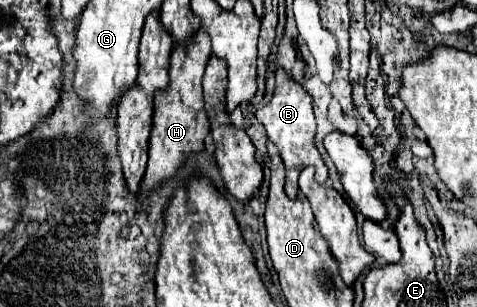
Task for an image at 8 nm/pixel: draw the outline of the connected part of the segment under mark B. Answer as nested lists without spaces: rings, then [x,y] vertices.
[[[277,69],[275,73],[277,77],[277,85],[275,85],[275,93],[273,99],[255,111],[255,117],[263,123],[269,139],[277,145],[279,155],[285,163],[287,169],[287,181],[285,181],[285,193],[289,199],[297,199],[299,195],[299,185],[297,185],[297,177],[301,173],[301,167],[305,165],[313,165],[315,167],[315,179],[319,183],[327,181],[327,167],[315,147],[315,117],[313,117],[313,105],[311,105],[311,95],[307,91],[303,91],[303,87],[299,83],[295,83],[293,79],[289,79],[289,75],[283,69]]]

